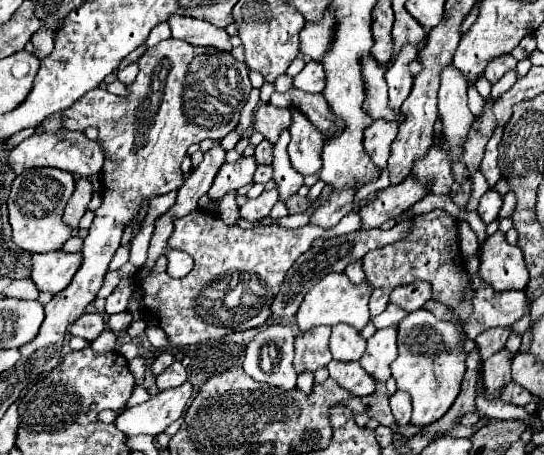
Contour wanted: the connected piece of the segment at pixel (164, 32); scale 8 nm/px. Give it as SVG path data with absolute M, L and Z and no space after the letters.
M161 23L159 27L155 27L155 29L149 33L145 45L147 45L147 47L155 47L159 41L169 39L169 37L171 37L171 27L169 27L167 23Z

